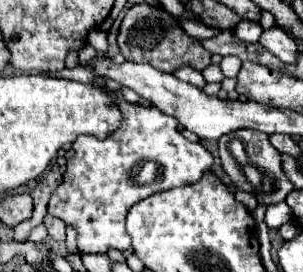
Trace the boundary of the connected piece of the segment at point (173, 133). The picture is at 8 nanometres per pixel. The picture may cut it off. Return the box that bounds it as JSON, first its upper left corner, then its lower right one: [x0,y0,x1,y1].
[47,100,213,254]

